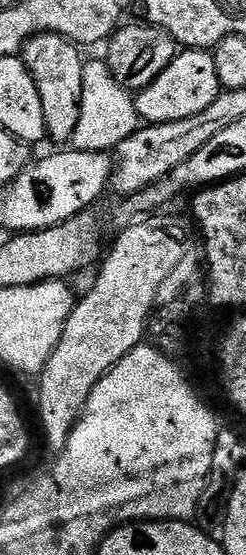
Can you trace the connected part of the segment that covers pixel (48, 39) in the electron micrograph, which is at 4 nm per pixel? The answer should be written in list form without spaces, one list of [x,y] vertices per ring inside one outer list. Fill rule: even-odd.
[[[40,32],[37,36],[33,36],[25,43],[25,47],[21,49],[19,55],[21,61],[27,66],[27,70],[31,74],[31,78],[35,82],[35,90],[39,90],[39,102],[43,102],[43,118],[45,119],[45,134],[46,137],[51,141],[54,140],[54,145],[65,146],[70,143],[75,134],[75,126],[79,124],[79,106],[81,105],[81,99],[83,98],[83,66],[85,65],[85,60],[83,55],[81,56],[82,49],[78,45],[74,44],[73,41],[63,38],[59,34],[54,32]]]

